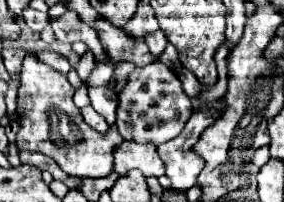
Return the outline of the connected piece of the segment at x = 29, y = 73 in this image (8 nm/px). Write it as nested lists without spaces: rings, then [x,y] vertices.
[[[33,53],[25,55],[21,69],[21,85],[17,93],[17,147],[27,151],[39,151],[51,157],[67,175],[73,177],[107,177],[113,171],[113,145],[121,143],[117,129],[109,129],[107,135],[93,131],[81,117],[81,111],[73,103],[75,89],[67,77],[53,67],[41,63]]]

